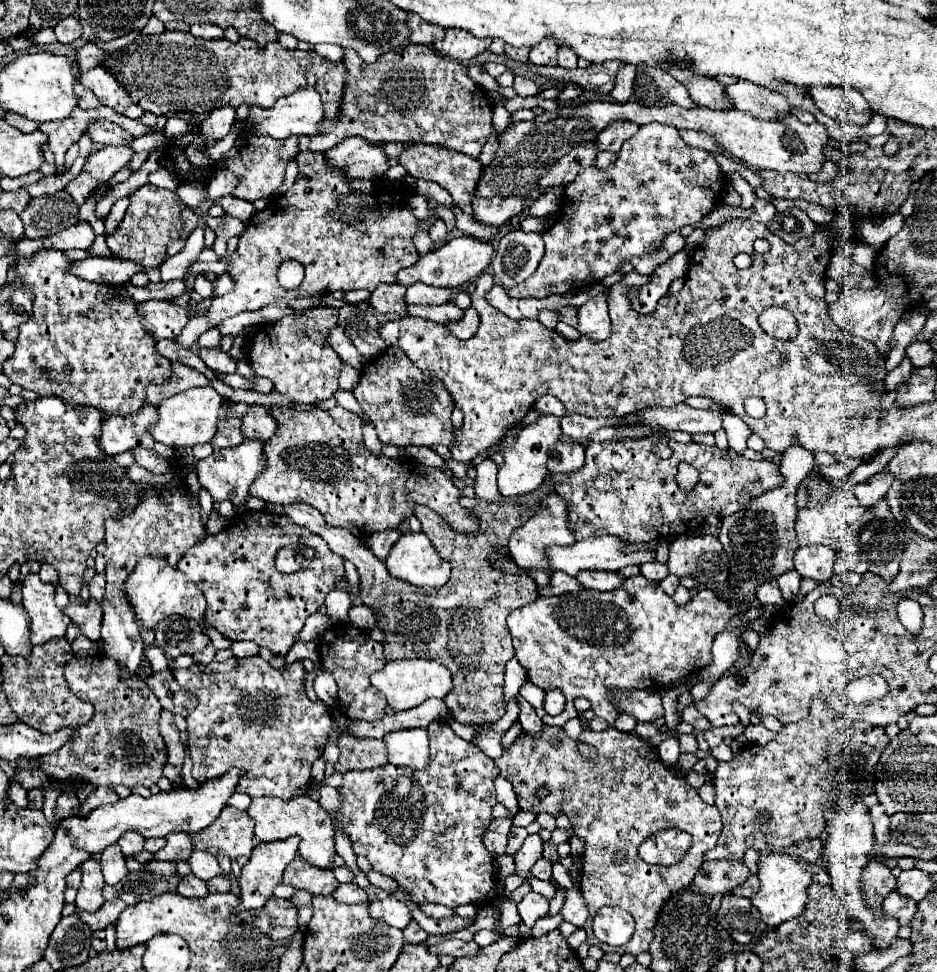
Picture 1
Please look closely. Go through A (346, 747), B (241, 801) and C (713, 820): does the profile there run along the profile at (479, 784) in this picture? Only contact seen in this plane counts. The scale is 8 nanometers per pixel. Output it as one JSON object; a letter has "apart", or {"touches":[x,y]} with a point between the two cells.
{"A":{"touches":[365,768]},"B":"apart","C":{"touches":[497,767]}}

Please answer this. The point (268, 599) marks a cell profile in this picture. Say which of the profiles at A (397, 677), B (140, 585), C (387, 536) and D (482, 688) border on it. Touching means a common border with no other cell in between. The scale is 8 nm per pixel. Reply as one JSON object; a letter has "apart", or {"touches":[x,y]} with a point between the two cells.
{"A":"apart","B":{"touches":[197,588]},"C":"apart","D":{"touches":[315,534]}}

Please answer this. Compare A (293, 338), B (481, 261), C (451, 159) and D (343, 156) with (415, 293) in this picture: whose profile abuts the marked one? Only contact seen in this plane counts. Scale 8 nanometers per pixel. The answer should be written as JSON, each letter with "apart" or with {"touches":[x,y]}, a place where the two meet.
{"A":"apart","B":{"touches":[432,285]},"C":"apart","D":"apart"}

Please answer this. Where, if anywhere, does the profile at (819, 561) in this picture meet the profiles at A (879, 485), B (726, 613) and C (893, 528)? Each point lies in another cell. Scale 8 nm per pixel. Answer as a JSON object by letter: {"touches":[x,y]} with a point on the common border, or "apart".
{"A":"apart","B":"apart","C":{"touches":[819,544]}}

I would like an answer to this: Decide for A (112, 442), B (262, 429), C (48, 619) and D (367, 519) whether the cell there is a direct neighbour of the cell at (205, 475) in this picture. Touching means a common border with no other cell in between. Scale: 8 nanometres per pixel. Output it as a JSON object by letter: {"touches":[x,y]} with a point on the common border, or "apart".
{"A":"apart","B":{"touches":[254,439]},"C":"apart","D":{"touches":[261,471]}}

